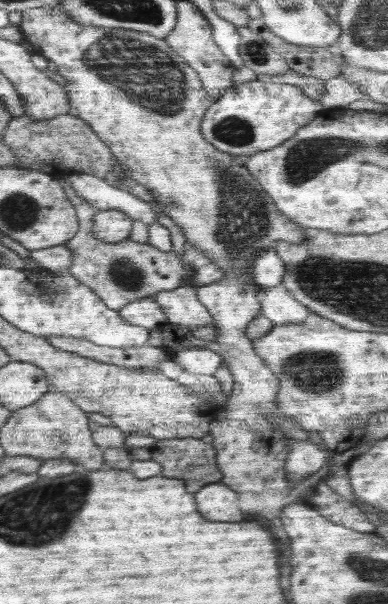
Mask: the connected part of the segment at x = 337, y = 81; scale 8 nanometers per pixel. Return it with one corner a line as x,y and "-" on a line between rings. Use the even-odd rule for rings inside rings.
340,74
325,82
325,94
319,95
317,101
321,103
323,112
327,112
348,109
352,102
366,99
367,94
361,91
359,85

